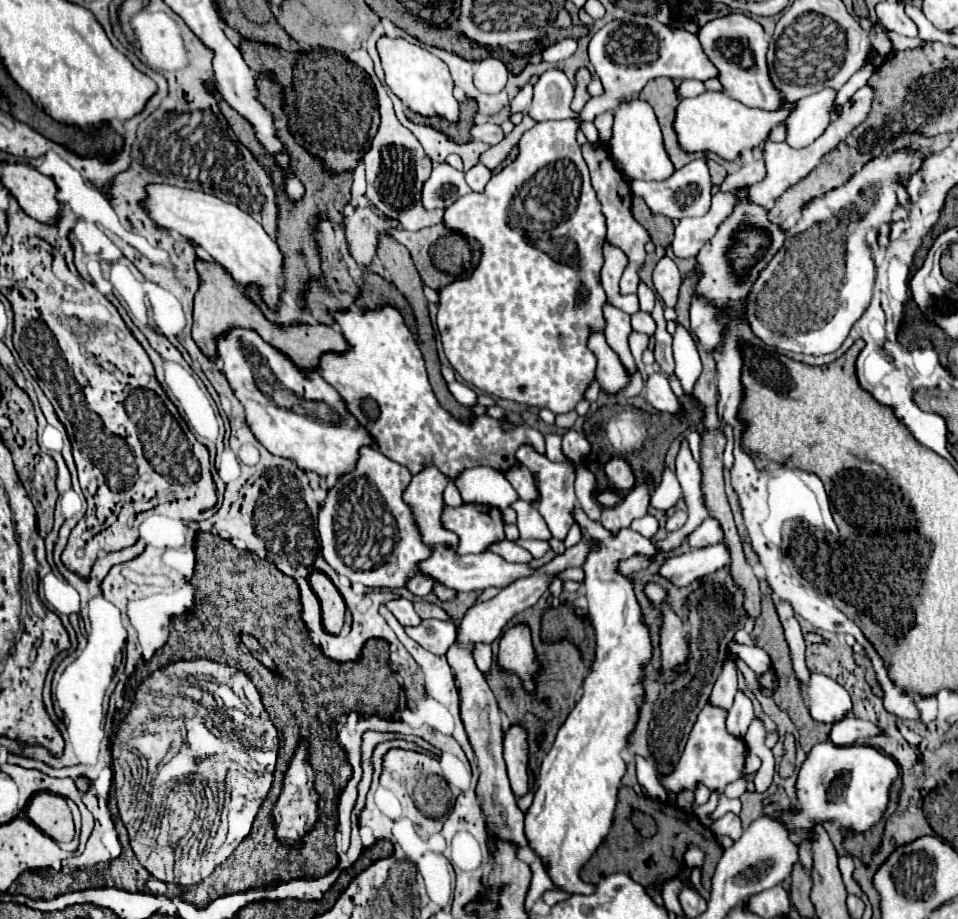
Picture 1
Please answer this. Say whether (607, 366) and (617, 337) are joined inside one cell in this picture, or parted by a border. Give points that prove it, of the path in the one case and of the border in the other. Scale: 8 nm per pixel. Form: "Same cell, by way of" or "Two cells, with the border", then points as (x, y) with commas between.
Two cells, with the border (603, 330), (606, 334), (608, 345), (618, 354), (620, 361), (628, 370), (628, 373), (631, 374)

